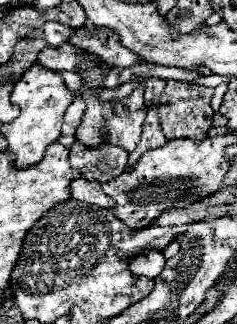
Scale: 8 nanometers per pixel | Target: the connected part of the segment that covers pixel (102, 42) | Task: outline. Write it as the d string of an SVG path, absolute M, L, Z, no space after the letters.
M80 27L80 29L76 29L72 43L78 49L100 55L110 67L122 69L122 67L130 67L134 63L142 63L140 57L136 57L132 51L128 51L128 49L124 49L124 45L120 45L120 41L116 39L116 35L110 29L88 31L88 29Z

